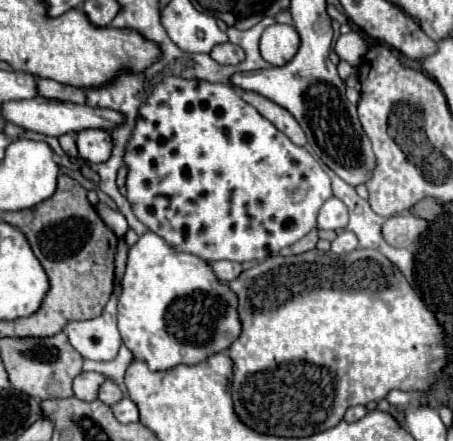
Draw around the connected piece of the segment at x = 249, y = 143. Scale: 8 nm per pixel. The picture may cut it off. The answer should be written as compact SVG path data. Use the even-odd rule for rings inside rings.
M169 77L169 79L163 79L161 83L155 85L151 97L139 109L139 119L135 123L133 137L125 149L125 163L129 167L129 175L127 175L127 183L125 183L127 185L127 199L131 203L135 215L139 217L139 221L145 223L157 235L161 235L169 245L173 245L181 251L189 251L193 255L201 255L203 259L209 259L209 261L229 259L229 261L245 263L245 261L255 261L255 259L261 261L269 255L277 255L283 247L293 245L295 241L299 241L303 235L307 235L311 229L317 227L317 213L319 213L321 205L329 197L333 197L329 175L321 169L321 165L317 163L317 159L309 151L295 145L271 121L267 121L263 115L259 115L259 111L255 107L251 107L249 103L245 103L233 87L227 87L221 83L205 83L205 81L197 81L197 79ZM295 189L301 189L305 193L301 201L293 201L291 193Z

